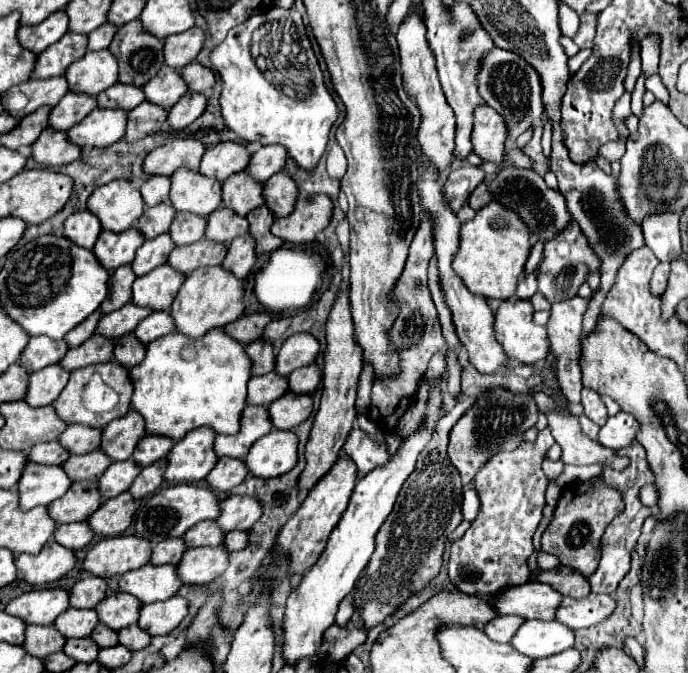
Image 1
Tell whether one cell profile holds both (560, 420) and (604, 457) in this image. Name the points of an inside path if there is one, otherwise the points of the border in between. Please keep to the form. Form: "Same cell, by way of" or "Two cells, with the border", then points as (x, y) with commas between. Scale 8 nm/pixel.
Same cell, by way of (577, 445)

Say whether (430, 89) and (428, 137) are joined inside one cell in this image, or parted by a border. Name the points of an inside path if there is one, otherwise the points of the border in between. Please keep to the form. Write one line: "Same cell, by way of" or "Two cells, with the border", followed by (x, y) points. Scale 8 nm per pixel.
Same cell, by way of (432, 113)

